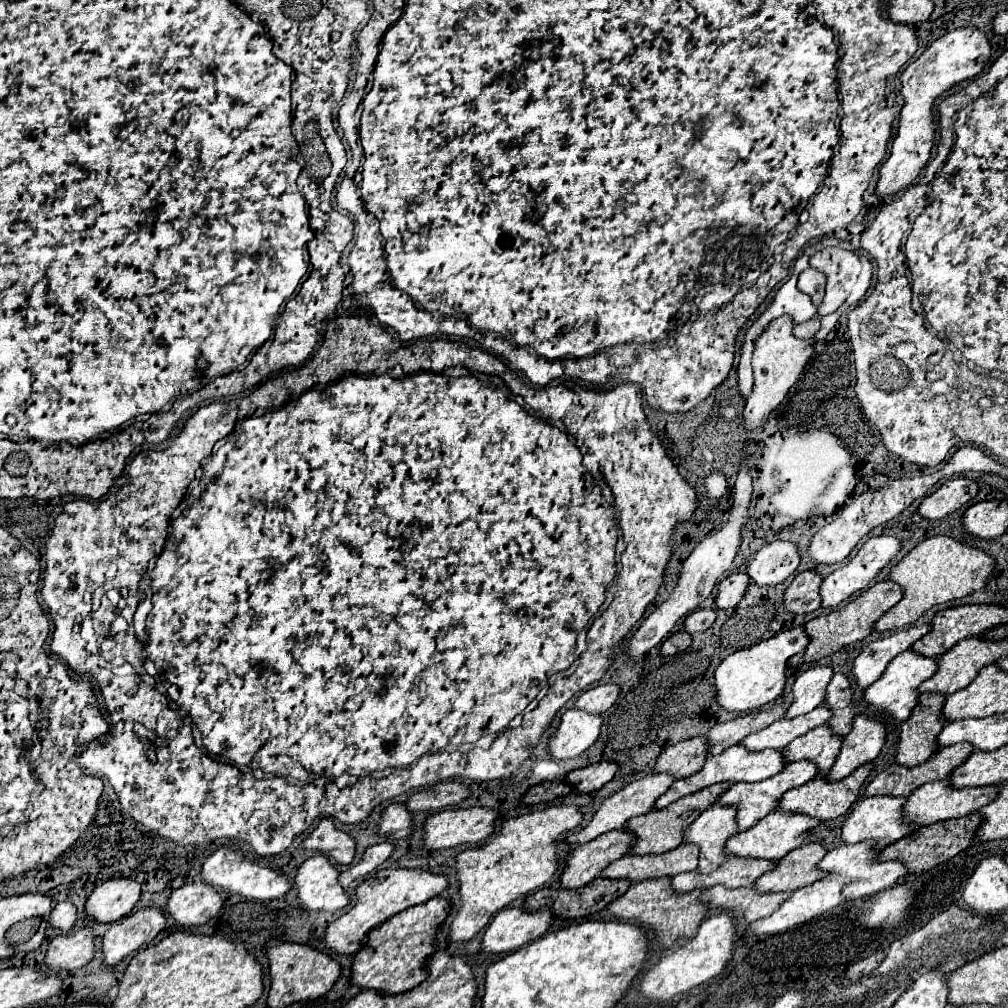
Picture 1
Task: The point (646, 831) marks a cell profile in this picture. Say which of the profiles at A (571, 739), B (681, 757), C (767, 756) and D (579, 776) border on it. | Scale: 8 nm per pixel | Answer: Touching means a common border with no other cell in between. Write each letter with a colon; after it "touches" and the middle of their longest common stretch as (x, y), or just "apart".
A: apart
B: apart
C: touches (695, 792)
D: apart

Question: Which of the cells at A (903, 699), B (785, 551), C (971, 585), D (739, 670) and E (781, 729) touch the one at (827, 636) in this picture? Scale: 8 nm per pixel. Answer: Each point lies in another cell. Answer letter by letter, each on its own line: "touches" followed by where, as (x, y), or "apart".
A: apart
B: apart
C: touches (892, 606)
D: touches (807, 636)
E: apart

